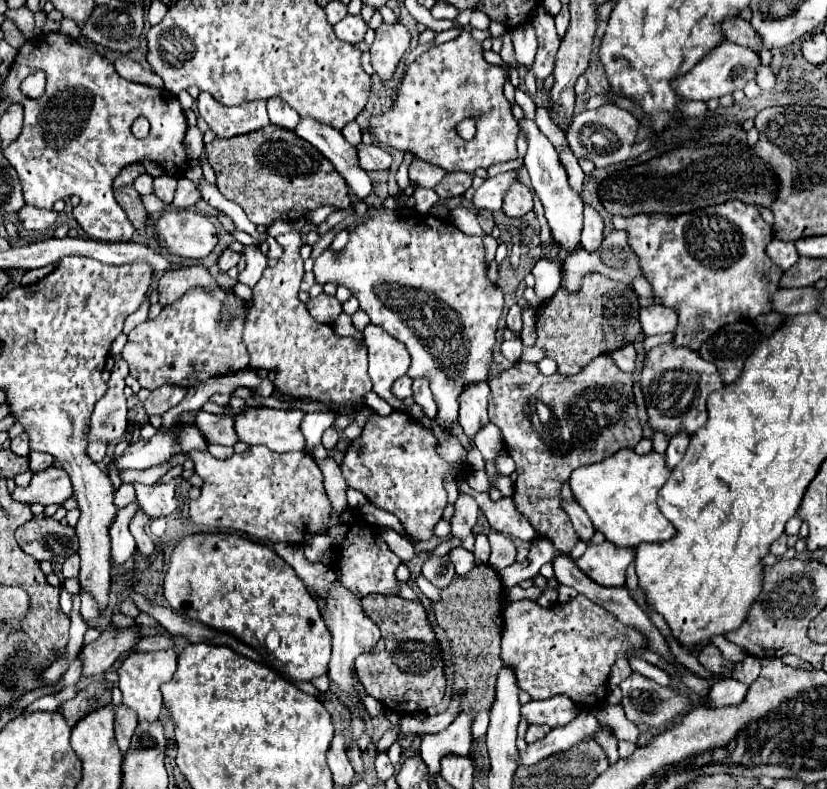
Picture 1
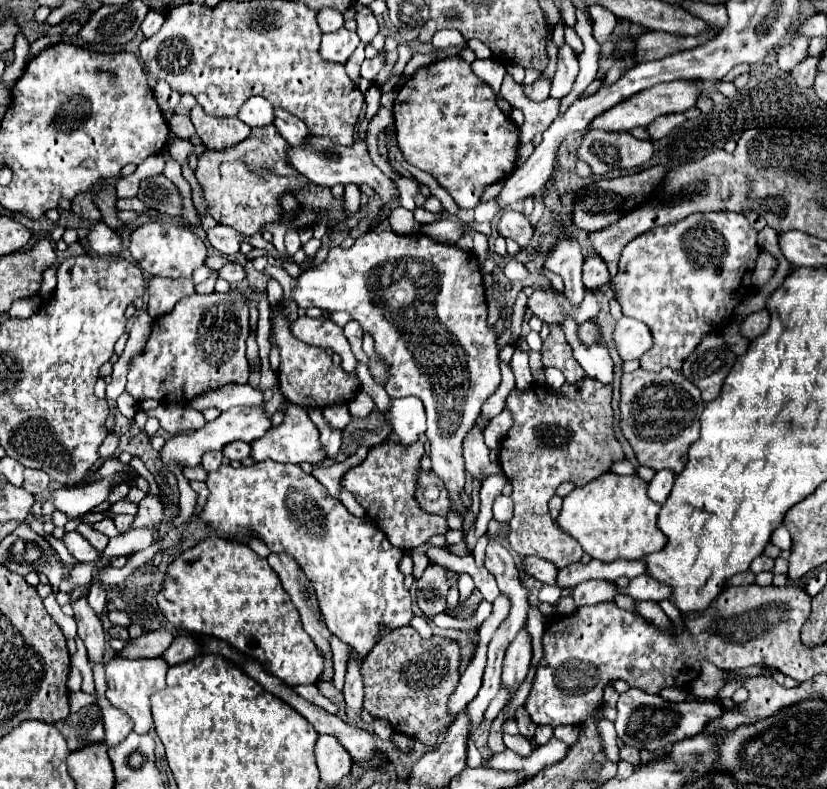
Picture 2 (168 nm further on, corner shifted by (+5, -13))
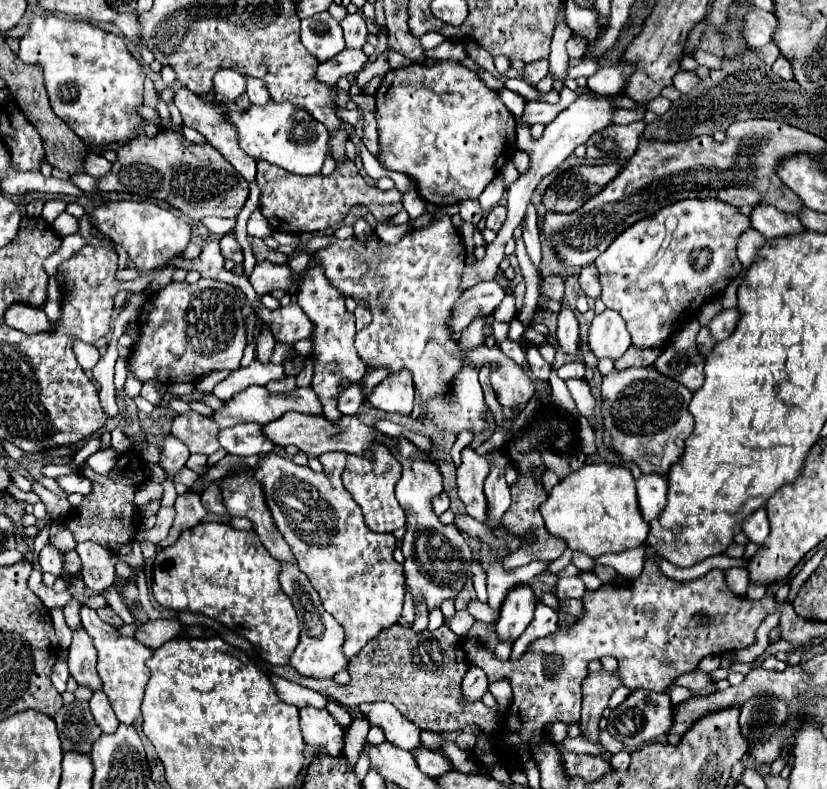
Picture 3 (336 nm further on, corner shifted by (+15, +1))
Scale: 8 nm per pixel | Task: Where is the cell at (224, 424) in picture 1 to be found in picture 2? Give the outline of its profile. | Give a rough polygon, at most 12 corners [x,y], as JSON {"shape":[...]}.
{"shape":[[230,442],[222,452],[230,460],[244,460],[252,448],[246,442]]}

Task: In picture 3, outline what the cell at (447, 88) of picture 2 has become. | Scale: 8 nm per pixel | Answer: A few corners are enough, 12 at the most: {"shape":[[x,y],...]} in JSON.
{"shape":[[454,60],[388,70],[382,166],[440,208],[478,198],[516,120]]}

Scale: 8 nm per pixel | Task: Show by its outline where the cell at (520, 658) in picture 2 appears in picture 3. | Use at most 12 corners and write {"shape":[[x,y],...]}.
{"shape":[[514,588],[500,610],[496,634],[514,642],[532,622],[536,598]]}

